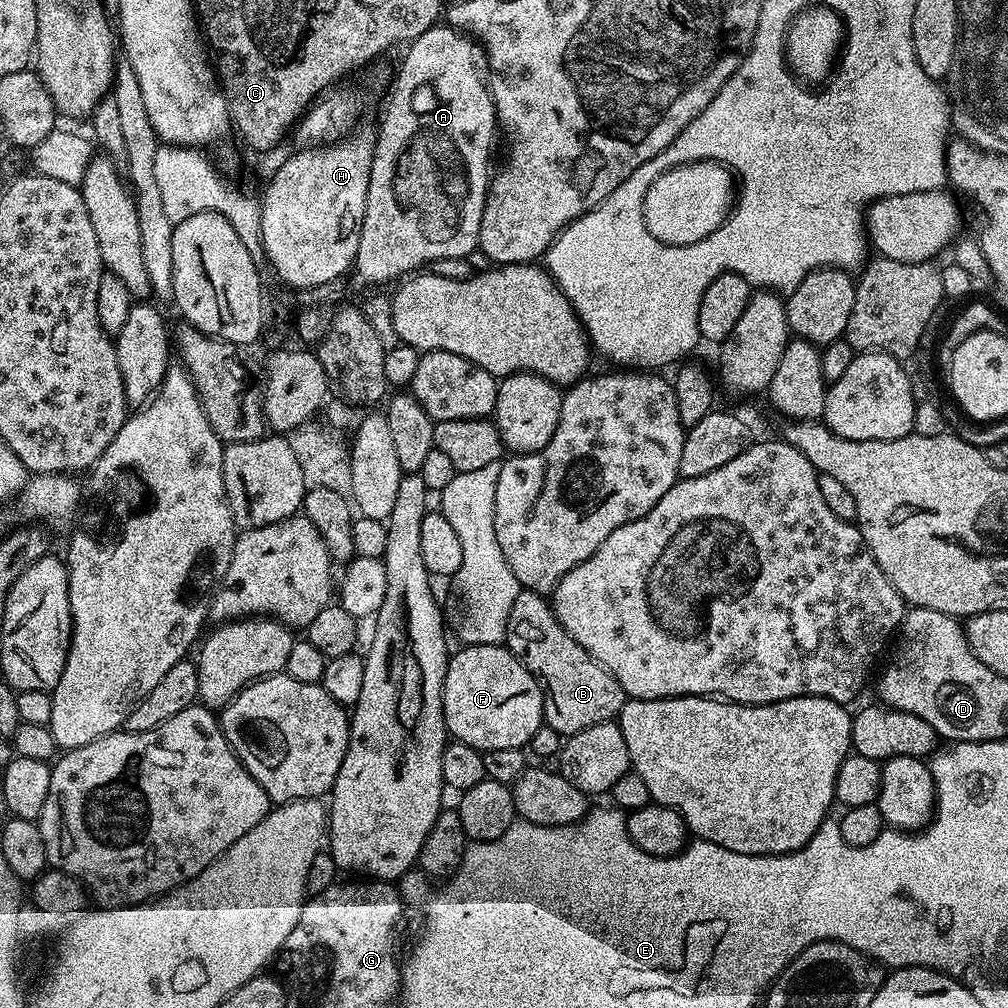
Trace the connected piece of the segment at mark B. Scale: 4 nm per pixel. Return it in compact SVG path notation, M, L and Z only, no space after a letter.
M521 590L518 598L514 598L504 640L507 648L539 680L544 690L544 723L558 730L561 737L619 717L626 699L622 686L566 631L541 593Z

